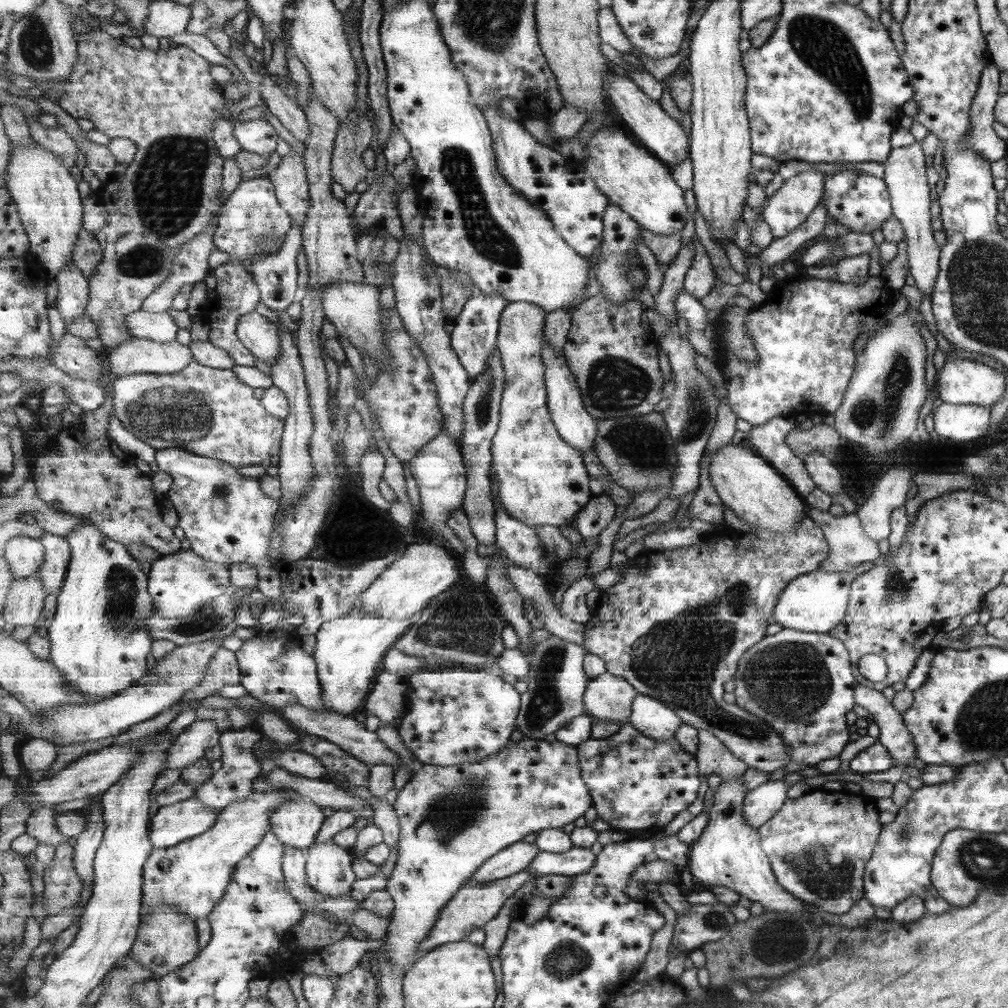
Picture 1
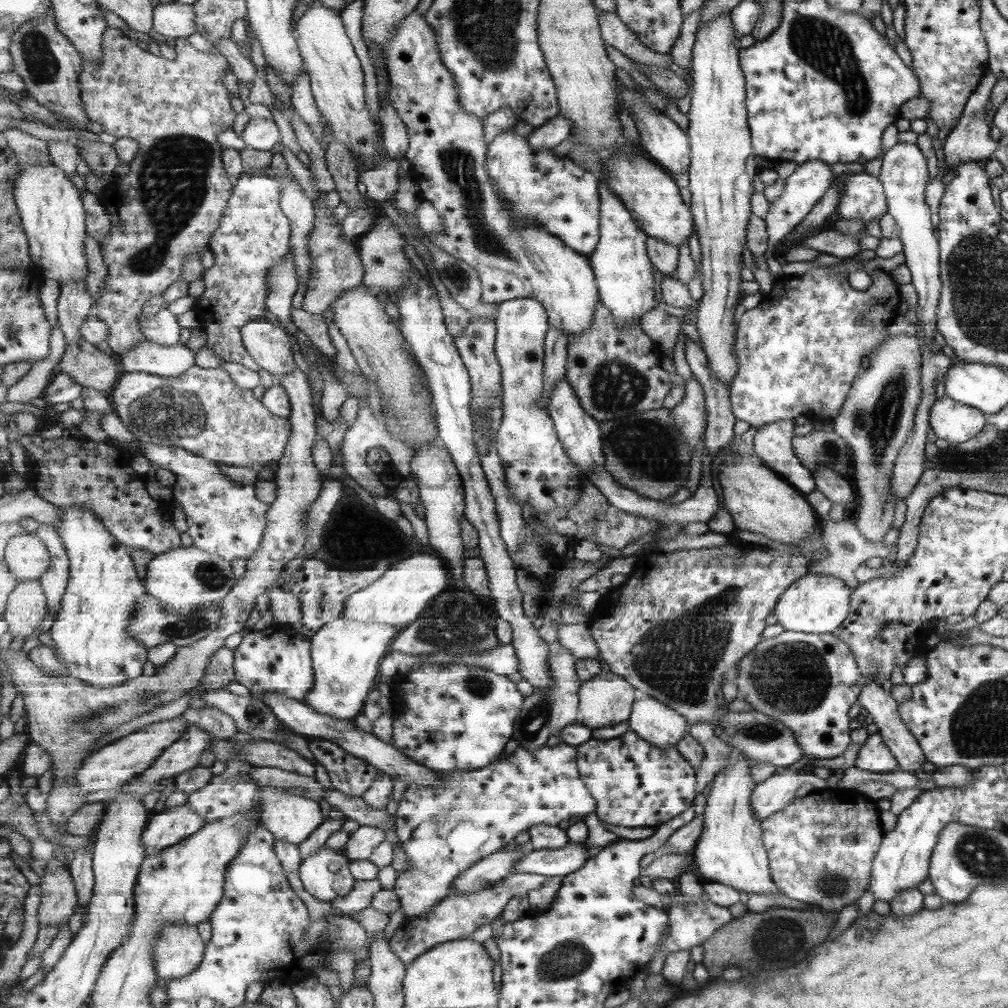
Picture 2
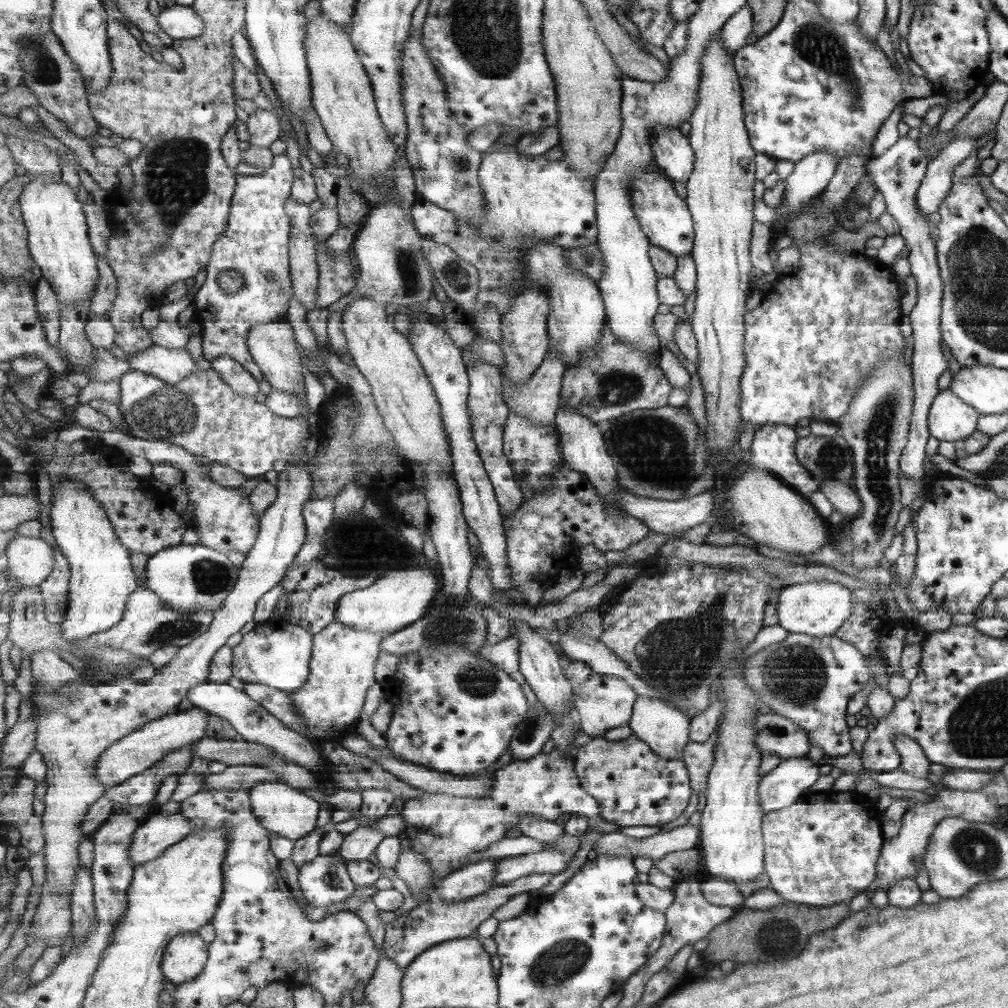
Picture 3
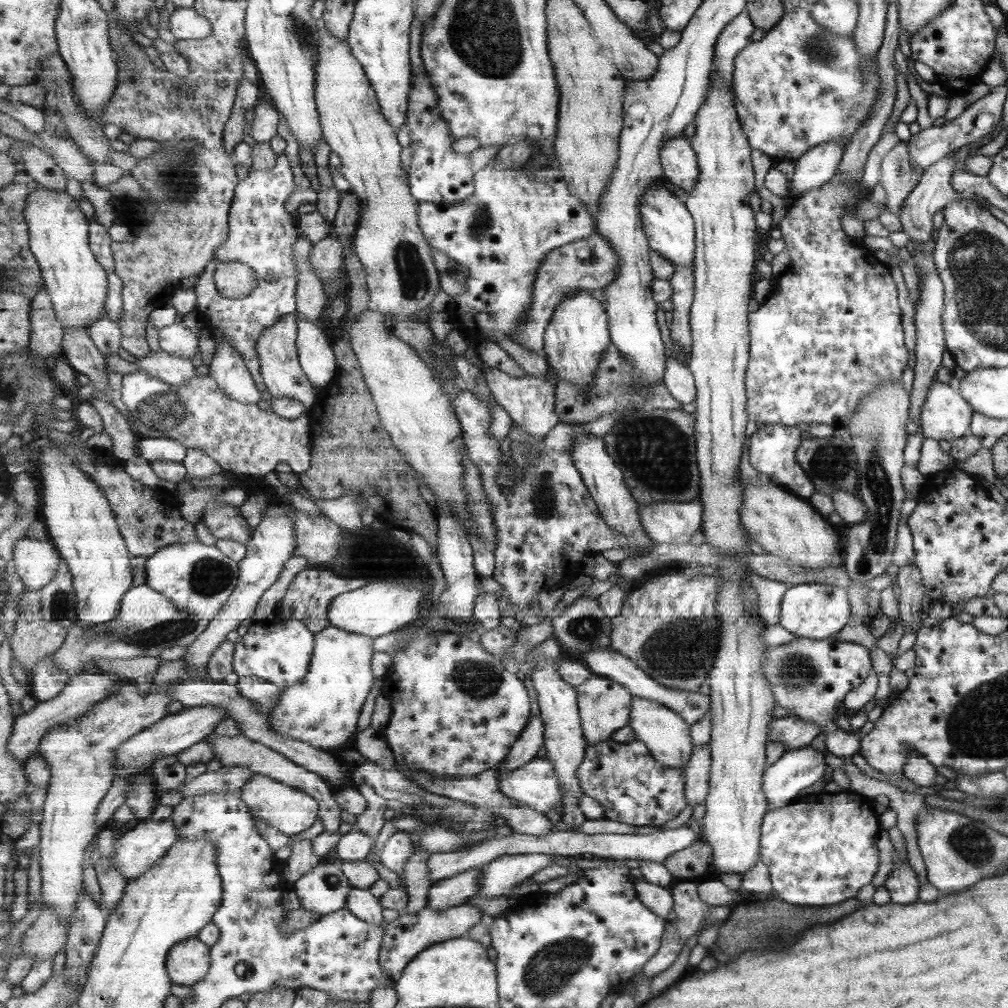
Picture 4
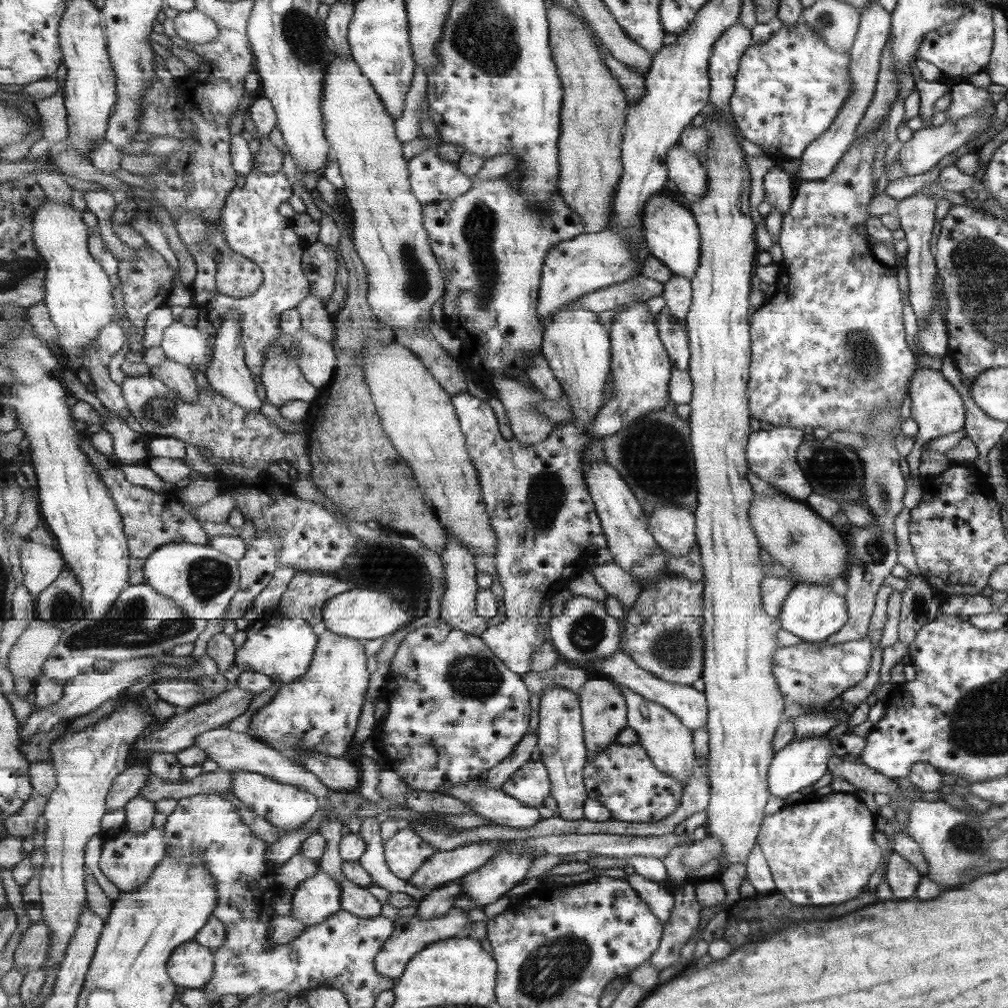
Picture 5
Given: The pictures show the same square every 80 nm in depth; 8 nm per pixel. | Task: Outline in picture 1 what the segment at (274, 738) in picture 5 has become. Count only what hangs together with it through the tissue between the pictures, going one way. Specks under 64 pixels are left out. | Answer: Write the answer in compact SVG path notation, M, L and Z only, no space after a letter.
M353 609L349 614L326 622L315 635L317 638L313 655L316 657L322 684L322 699L326 708L350 716L359 710L369 696L373 678L377 676L377 664L385 654L412 626L407 620L385 619Z

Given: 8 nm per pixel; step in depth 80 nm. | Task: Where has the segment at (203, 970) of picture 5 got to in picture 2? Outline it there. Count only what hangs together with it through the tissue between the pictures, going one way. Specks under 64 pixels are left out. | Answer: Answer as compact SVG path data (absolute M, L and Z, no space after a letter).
M170 924L160 932L155 947L155 966L161 980L183 978L198 970L207 944L197 926Z

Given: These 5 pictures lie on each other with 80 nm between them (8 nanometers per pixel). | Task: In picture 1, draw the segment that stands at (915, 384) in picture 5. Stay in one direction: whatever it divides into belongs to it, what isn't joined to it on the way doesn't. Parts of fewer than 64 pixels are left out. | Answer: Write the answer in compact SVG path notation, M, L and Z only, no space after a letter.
M942 403L933 410L933 426L935 434L939 436L940 440L949 438L954 444L970 442L977 437L981 437L988 429L990 418L991 410L987 407L977 405L953 405Z

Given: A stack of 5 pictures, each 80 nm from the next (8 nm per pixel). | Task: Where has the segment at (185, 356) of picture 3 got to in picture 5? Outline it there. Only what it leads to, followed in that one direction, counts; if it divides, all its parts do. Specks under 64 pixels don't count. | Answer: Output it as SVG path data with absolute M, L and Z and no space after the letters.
M165 358L161 365L152 368L151 374L161 379L172 391L177 392L183 400L187 402L199 400L199 386L187 365Z

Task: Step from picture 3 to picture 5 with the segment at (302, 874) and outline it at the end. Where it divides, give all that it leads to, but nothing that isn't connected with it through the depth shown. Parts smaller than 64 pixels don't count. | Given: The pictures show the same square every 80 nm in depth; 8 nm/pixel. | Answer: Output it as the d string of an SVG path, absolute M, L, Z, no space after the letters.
M323 869L297 888L292 915L308 927L321 925L342 910L339 883Z

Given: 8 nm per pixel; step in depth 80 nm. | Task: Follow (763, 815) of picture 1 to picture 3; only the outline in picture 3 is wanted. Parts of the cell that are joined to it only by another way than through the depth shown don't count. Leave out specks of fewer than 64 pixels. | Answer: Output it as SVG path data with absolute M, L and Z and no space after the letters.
M801 756L779 762L774 770L767 771L759 782L763 814L781 810L799 800L803 791L808 790L819 778L820 766L819 762L814 764Z

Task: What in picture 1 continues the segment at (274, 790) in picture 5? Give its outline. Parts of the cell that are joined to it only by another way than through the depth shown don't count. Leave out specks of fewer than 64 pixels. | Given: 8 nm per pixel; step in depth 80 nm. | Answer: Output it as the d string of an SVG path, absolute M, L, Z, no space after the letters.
M296 797L273 811L271 829L283 844L307 851L316 843L326 821L323 807L306 798Z

